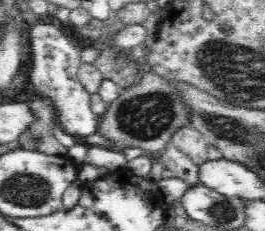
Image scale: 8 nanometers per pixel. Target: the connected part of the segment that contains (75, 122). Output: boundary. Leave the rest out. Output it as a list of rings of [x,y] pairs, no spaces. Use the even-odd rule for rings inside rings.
[[[50,22],[31,26],[28,30],[28,48],[29,83],[32,84],[35,95],[53,99],[59,126],[74,138],[98,132],[100,116],[91,111],[91,94],[77,78],[77,69],[82,63],[81,45],[57,22]]]

